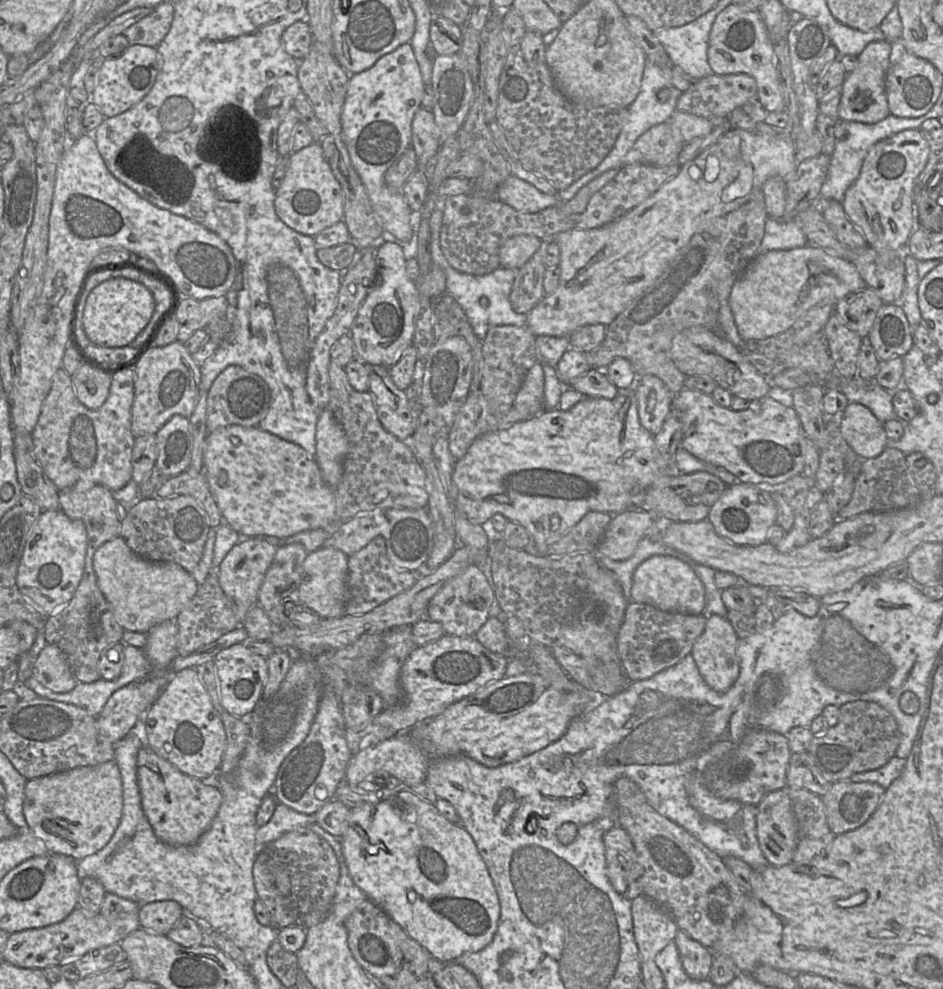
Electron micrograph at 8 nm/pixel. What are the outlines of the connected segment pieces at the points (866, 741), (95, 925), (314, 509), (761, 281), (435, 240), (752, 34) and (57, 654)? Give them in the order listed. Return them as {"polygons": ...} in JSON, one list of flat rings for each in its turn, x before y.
{"polygons":[[[858,700,839,707,837,724,823,735,814,735,807,752,822,776,836,783,848,780,855,773,884,766,895,755,899,741,898,725,892,714,878,703]],[[77,907,59,923,10,934,2,950,2,959,20,968,44,969,60,966,93,950,121,943,139,928,141,925,138,916,120,914,118,918,105,918,99,913,90,914]],[[231,424,206,435,203,474,226,524,243,538,286,538,306,530,338,525,335,491,323,480,319,466,304,448,257,426]],[[808,244,758,254,735,282,729,305,740,337,758,342,786,332,814,306,835,306,840,299,865,287,853,263]],[[439,205,429,218,432,262,444,271,446,275,446,293,459,303,475,334,482,341,490,327,502,325,525,326,528,314,515,312,510,303,510,293,519,269,499,267,485,275,471,275,456,270,447,261,440,246,443,213,442,206]],[[732,2,715,18,709,36,708,62,713,73,718,75,744,73,751,75,757,83,758,101,768,112,784,111,785,104,774,66,774,43,772,42,759,10,743,10]],[[49,644,40,652,32,677,56,693,70,692,78,684,65,653]]]}

